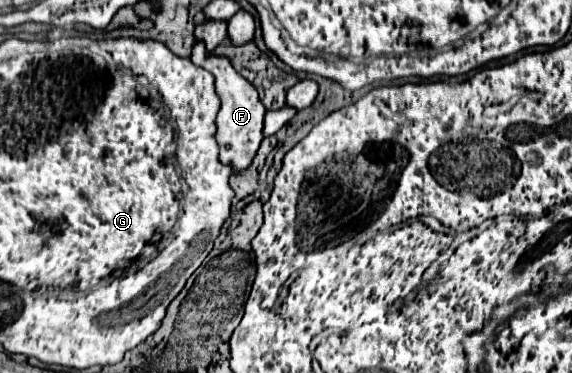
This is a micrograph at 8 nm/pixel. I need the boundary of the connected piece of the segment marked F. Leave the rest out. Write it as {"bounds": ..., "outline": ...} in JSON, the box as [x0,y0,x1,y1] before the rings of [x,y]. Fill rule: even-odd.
{"bounds":[202,56,266,174],"outline":[[[208,56],[202,68],[214,74],[216,92],[222,102],[218,118],[216,118],[216,128],[218,128],[216,140],[220,142],[220,162],[224,162],[226,166],[232,166],[232,174],[240,174],[252,164],[260,148],[260,142],[264,140],[262,128],[264,128],[266,108],[260,104],[256,88],[248,80],[244,80],[236,70],[232,70],[232,64],[228,62],[228,58]]]}

